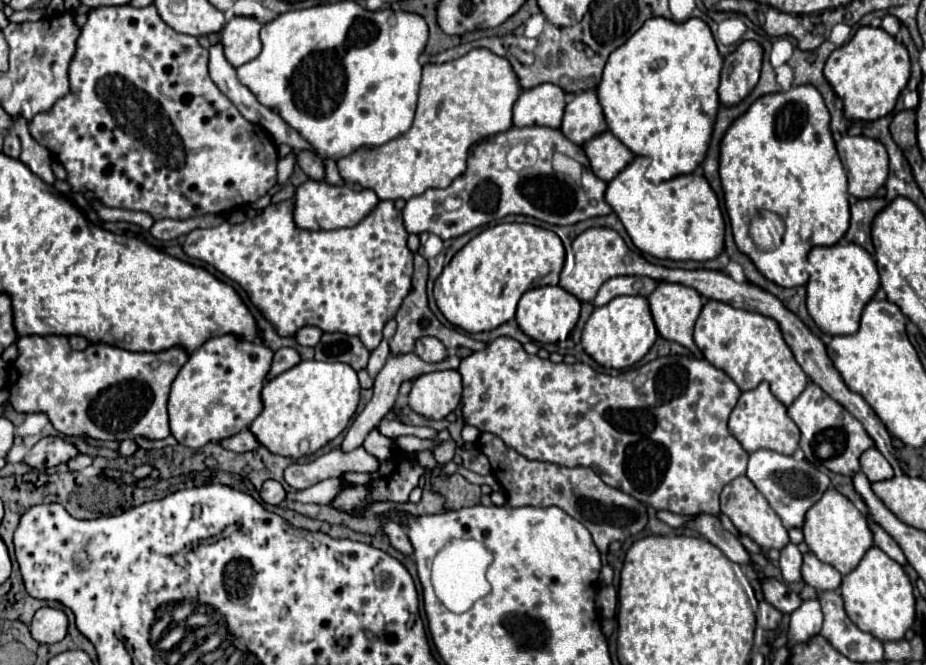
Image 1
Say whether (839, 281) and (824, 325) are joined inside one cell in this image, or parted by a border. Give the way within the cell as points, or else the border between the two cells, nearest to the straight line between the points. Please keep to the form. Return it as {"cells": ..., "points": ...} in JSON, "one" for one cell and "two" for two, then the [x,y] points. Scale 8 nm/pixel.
{"cells":"one","points":[[848,286]]}

